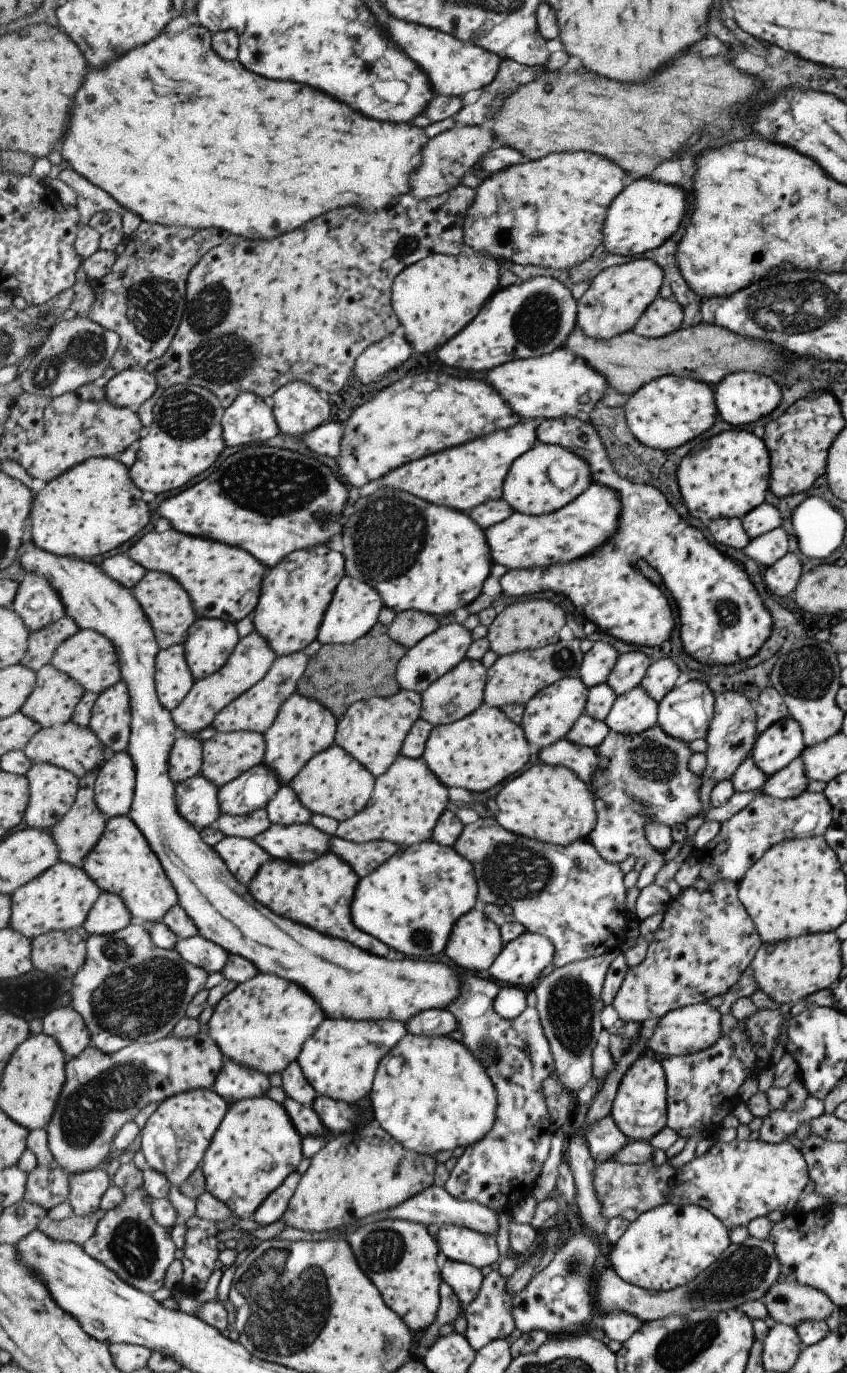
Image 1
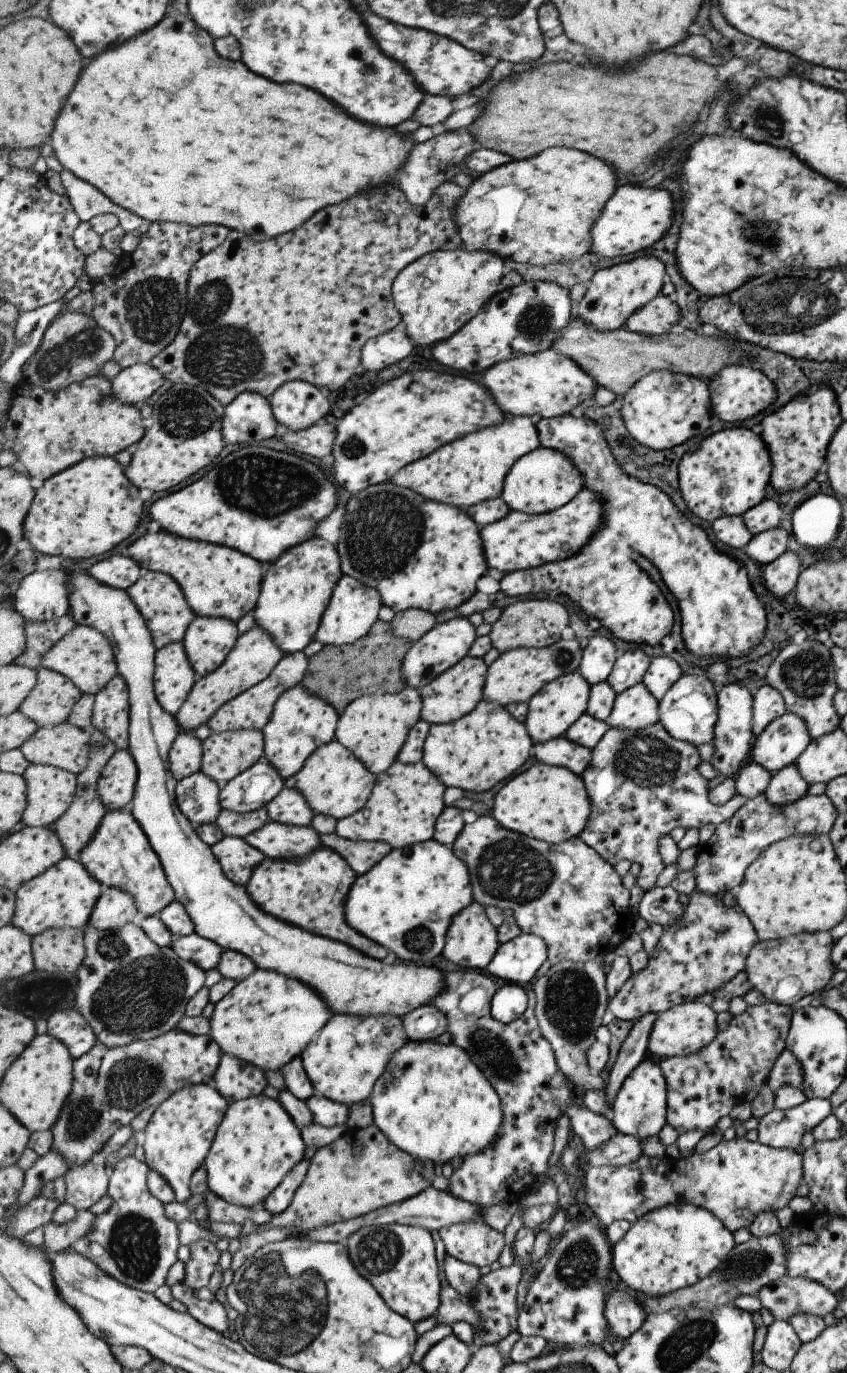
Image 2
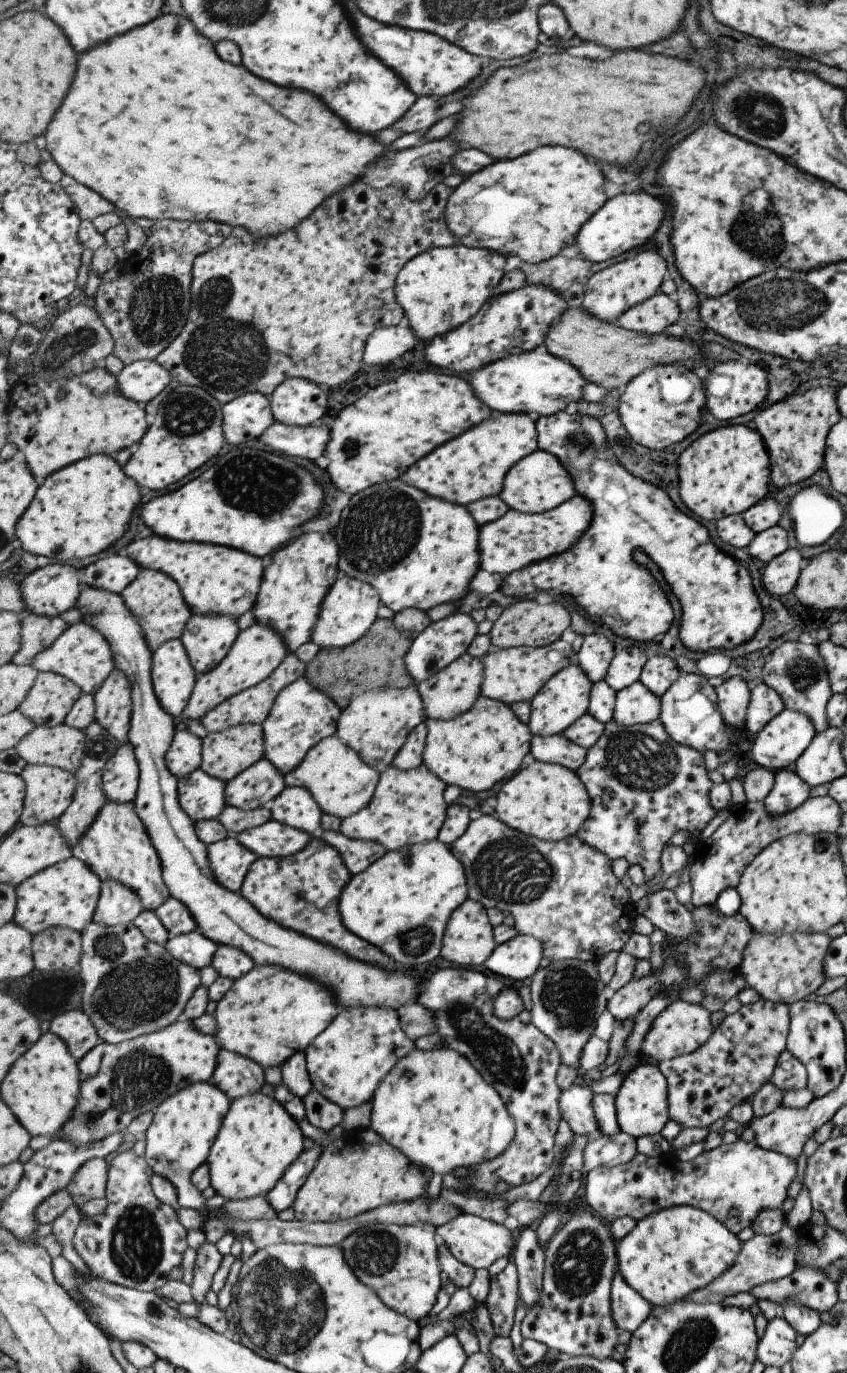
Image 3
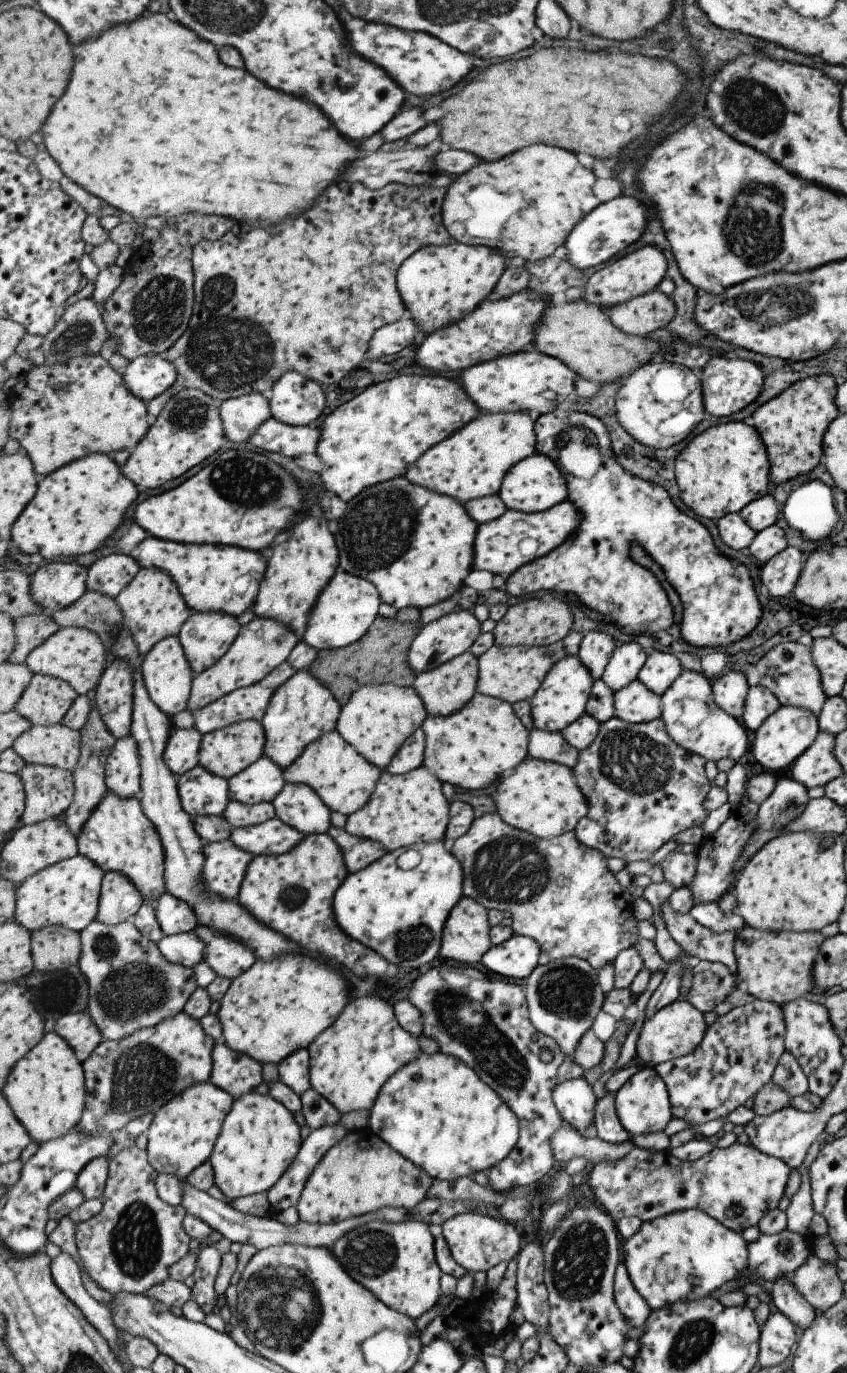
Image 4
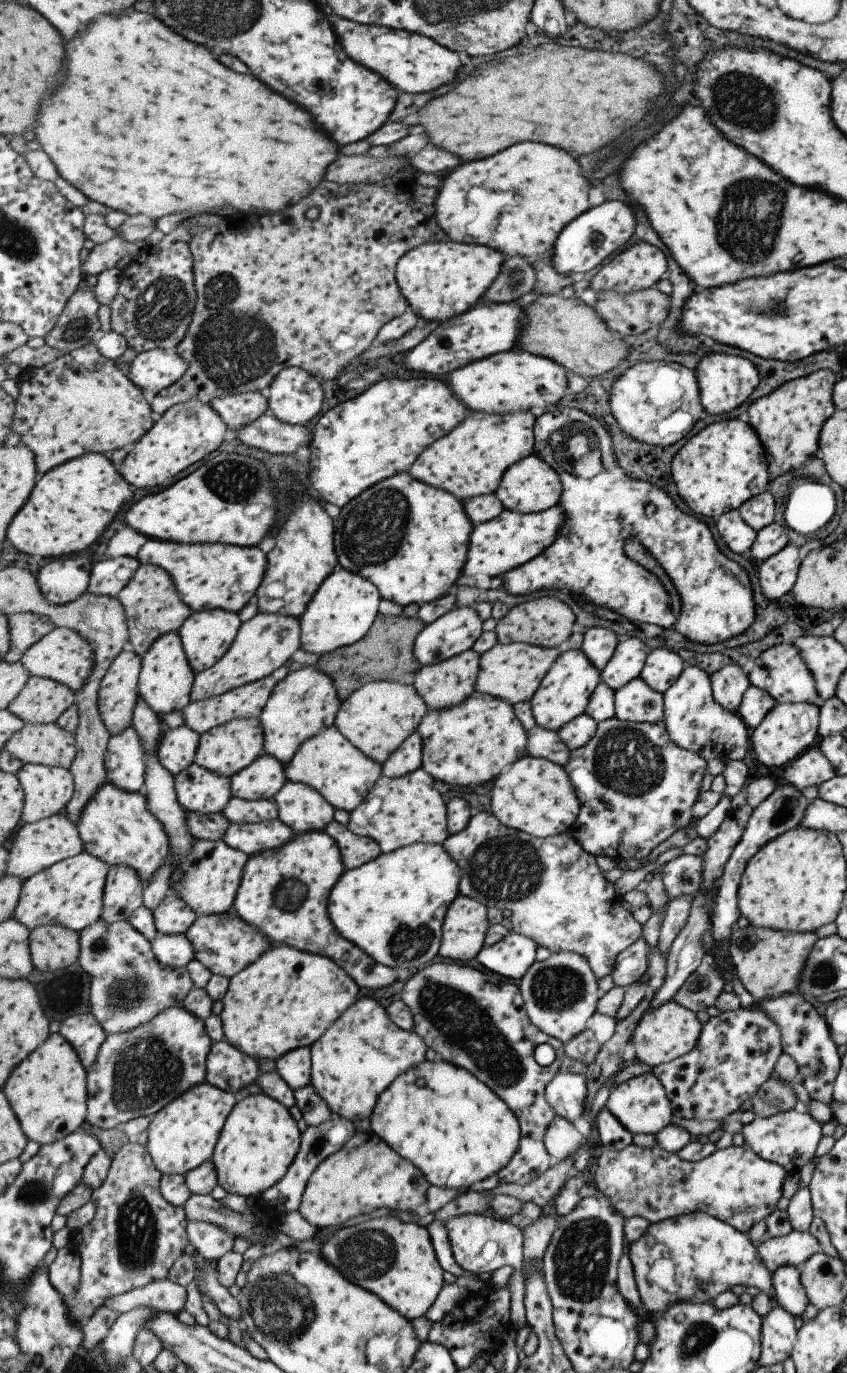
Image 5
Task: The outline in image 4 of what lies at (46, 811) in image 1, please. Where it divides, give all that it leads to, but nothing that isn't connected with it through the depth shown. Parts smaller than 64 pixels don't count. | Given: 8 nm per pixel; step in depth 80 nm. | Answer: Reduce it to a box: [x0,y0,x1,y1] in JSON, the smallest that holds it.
[20,764,74,825]

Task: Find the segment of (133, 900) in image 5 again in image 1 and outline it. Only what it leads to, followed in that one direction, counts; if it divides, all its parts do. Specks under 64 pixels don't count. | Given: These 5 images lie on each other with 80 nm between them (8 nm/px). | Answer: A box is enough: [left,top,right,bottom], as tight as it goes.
[83,891,131,935]

